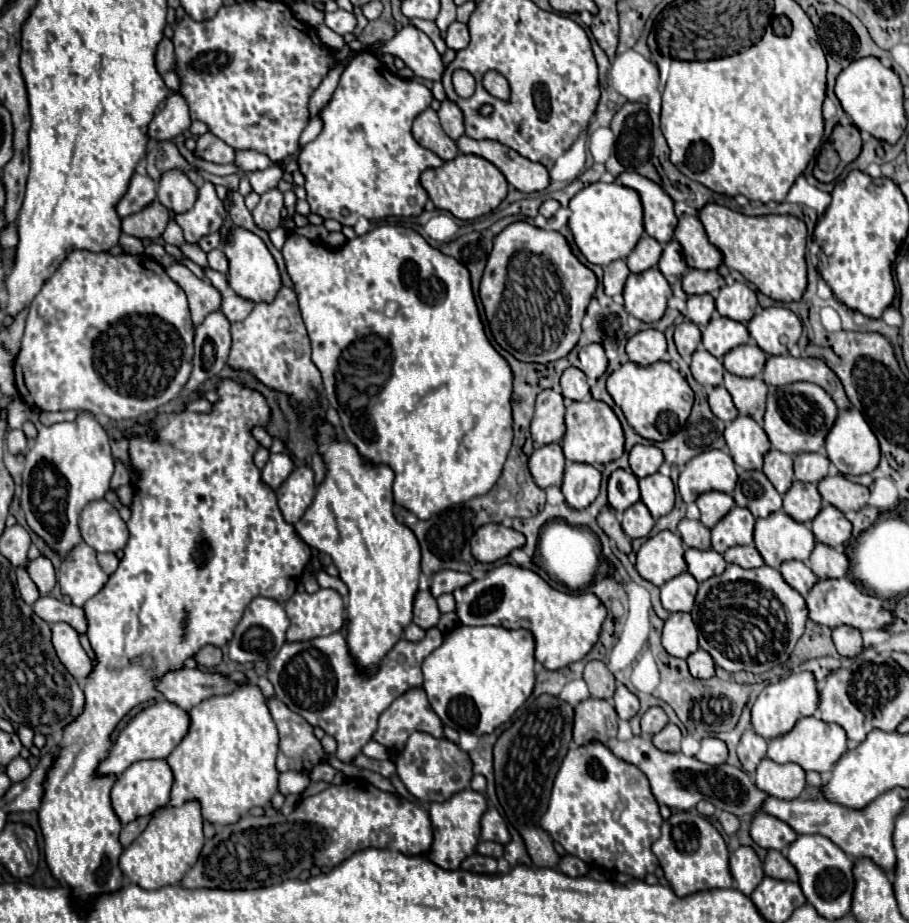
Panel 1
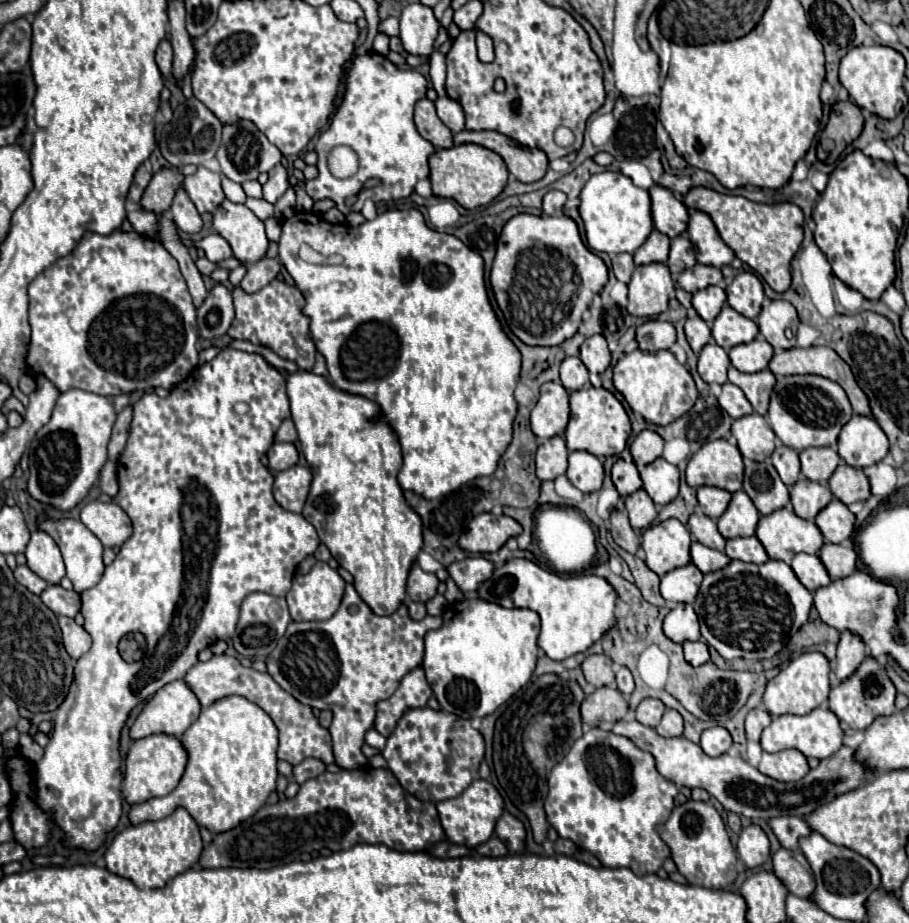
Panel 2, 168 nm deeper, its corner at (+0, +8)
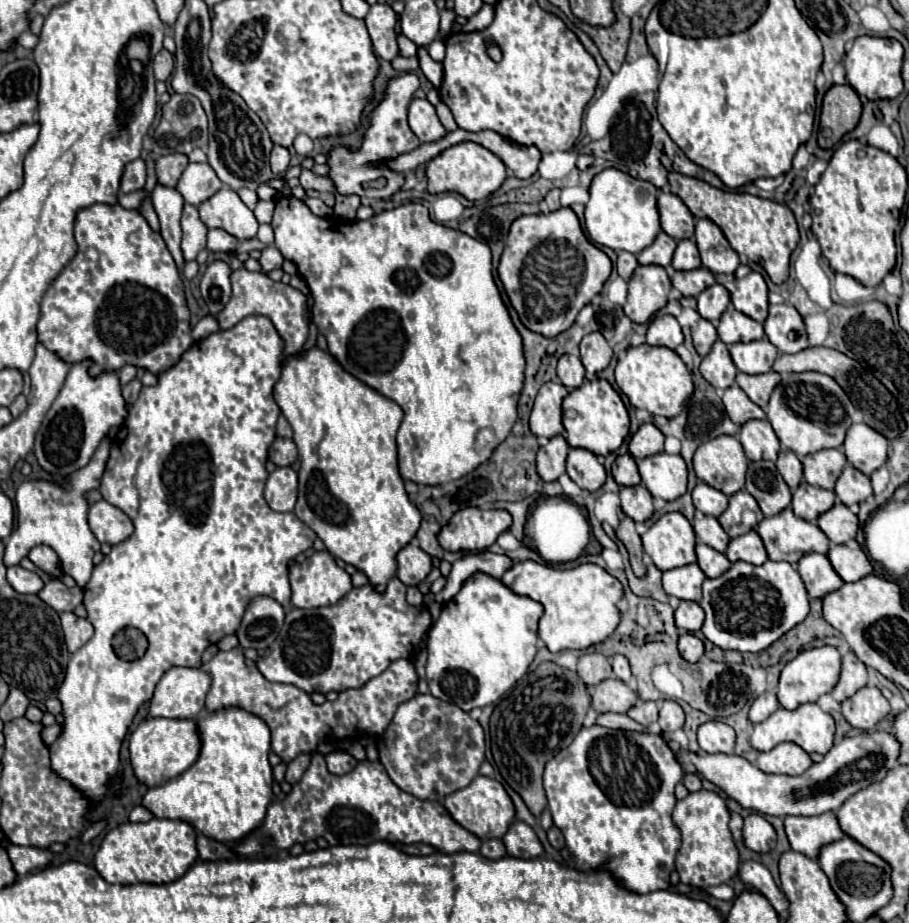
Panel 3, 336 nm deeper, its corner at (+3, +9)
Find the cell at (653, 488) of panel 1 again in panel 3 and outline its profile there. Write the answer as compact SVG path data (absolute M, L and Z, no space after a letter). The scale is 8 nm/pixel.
M656 453L638 461L638 471L642 483L652 493L654 499L674 501L686 493L686 477L688 469L680 455Z

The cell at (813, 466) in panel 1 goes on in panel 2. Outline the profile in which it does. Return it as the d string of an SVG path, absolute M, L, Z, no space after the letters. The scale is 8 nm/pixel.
M831 446L807 448L799 452L799 458L801 458L801 472L813 482L827 482L841 462L841 456Z

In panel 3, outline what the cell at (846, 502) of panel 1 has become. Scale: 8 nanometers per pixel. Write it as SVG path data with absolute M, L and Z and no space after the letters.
M846 465L846 469L842 471L842 475L836 481L834 493L840 497L840 501L844 505L854 505L854 503L862 503L872 495L872 487L870 487L870 479L858 471L852 465Z

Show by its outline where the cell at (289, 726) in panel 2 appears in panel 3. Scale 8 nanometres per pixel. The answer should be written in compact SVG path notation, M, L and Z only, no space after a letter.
M234 647L228 653L218 651L208 663L202 663L200 669L212 677L208 711L222 707L244 707L246 711L264 719L272 731L272 751L282 757L284 763L290 763L300 753L314 751L318 739L328 737L330 733L336 739L356 737L366 731L380 737L390 725L396 707L418 693L418 675L408 659L394 661L382 675L370 679L364 687L346 689L338 693L336 701L326 701L324 705L314 705L310 695L294 685L266 681L256 665L246 665L240 647Z

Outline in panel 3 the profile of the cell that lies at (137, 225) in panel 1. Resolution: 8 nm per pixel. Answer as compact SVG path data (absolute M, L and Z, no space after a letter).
M166 155L156 159L156 179L160 185L166 187L176 187L178 177L184 173L188 165L186 155Z

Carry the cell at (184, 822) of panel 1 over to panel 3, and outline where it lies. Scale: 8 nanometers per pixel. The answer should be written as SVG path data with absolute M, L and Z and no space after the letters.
M150 819L146 823L124 823L112 829L94 857L94 867L108 883L164 885L180 879L196 859L196 831L192 825L180 819Z

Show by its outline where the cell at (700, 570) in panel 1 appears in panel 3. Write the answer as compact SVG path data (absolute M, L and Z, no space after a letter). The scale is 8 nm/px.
M696 543L696 555L698 565L706 573L706 577L720 577L730 567L730 561L726 559L724 553L718 553L704 543Z

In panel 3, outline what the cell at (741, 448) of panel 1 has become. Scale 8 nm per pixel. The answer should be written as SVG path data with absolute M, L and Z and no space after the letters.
M750 419L750 421L746 421L740 427L738 441L742 443L744 453L746 453L746 457L750 461L760 461L760 459L776 461L780 441L778 441L770 421L766 421L766 419Z

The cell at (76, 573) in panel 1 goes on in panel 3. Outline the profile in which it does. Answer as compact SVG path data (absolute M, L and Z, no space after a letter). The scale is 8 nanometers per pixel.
M104 439L100 447L96 449L90 463L72 473L66 483L54 485L46 481L26 481L16 491L16 507L18 507L18 529L4 541L4 565L12 567L18 565L22 557L28 555L28 551L34 545L48 545L58 553L60 569L62 573L70 575L78 587L84 587L90 581L94 563L92 557L100 549L100 541L94 537L94 533L88 527L86 515L88 515L88 503L84 499L84 493L90 489L98 489L102 483L102 473L106 467L110 455L110 439Z

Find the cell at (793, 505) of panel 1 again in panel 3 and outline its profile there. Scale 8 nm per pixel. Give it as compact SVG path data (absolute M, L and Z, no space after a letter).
M802 481L792 495L792 511L810 523L816 523L816 519L834 505L834 501L836 501L834 491L814 487Z

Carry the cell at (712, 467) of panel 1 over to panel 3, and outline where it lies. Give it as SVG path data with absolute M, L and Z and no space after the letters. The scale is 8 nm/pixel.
M722 435L706 445L700 445L692 463L696 477L724 495L730 497L744 489L748 459L736 437Z

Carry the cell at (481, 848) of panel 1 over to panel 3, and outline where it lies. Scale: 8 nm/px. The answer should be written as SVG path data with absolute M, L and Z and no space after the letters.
M486 839L480 845L480 855L486 859L500 859L506 855L506 847L502 839Z

